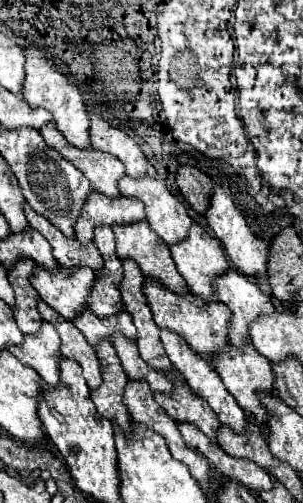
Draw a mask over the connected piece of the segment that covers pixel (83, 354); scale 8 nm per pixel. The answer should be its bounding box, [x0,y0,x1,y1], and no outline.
[38,299,102,389]

